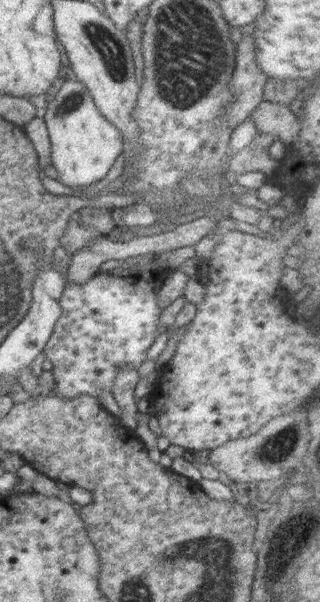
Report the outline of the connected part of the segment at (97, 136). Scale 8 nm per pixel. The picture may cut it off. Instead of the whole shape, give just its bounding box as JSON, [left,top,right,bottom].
[43,79,125,191]

